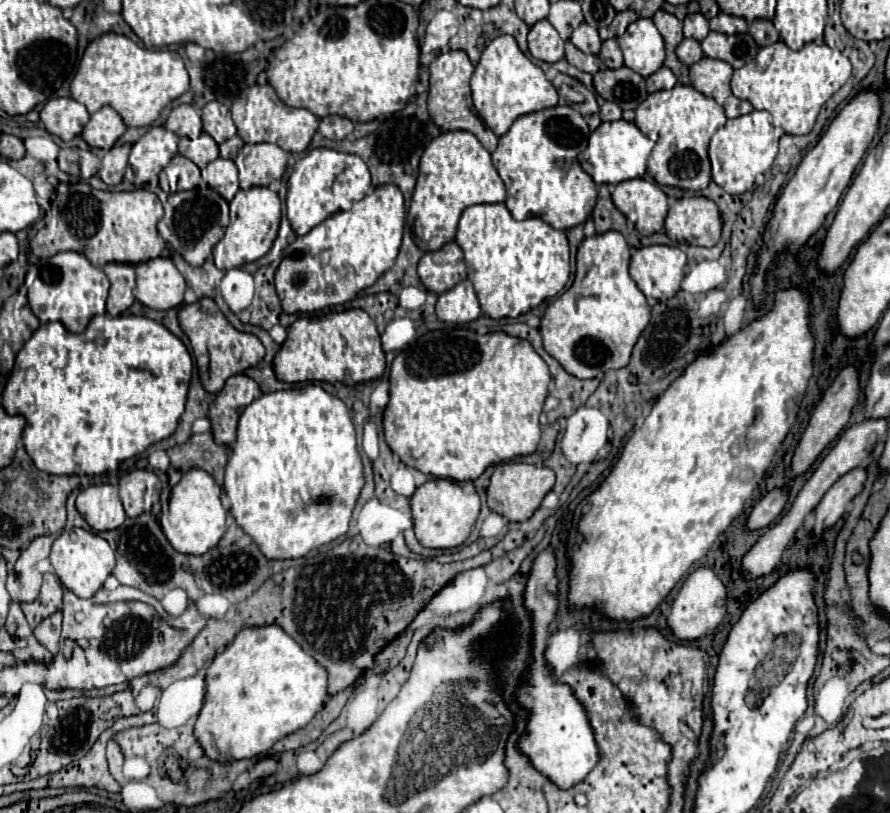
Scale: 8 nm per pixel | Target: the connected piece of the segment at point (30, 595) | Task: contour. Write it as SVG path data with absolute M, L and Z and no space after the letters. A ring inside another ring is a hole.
M44 534L20 550L20 558L14 564L14 574L8 574L8 592L14 602L32 602L38 596L42 584L38 562L48 558L54 540L56 538L52 534Z

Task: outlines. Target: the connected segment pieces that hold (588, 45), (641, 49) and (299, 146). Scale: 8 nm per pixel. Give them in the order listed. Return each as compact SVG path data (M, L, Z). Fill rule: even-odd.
M582 22L582 24L572 32L570 42L572 42L578 50L582 50L584 54L598 54L598 52L600 52L600 44L602 44L602 40L598 38L598 30L592 28L592 26L588 26L586 22Z
M638 18L636 22L632 22L626 32L618 38L622 54L626 52L626 66L638 74L642 74L644 78L648 78L650 74L654 74L662 62L664 62L664 40L660 36L660 32L656 30L654 22L650 18Z
M254 84L246 88L236 102L232 104L232 118L238 128L238 136L246 144L258 144L258 142L274 142L286 152L302 152L308 148L312 136L318 130L318 118L304 110L304 108L290 108L286 106L274 92L272 86Z

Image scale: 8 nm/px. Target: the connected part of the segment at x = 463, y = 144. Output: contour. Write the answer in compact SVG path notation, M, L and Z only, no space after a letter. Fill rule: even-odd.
M464 130L442 132L426 146L420 158L418 180L410 204L410 210L416 210L412 226L414 242L424 252L440 250L454 240L460 214L466 206L504 202L505 199L504 182L492 166L490 152L478 142L478 138Z

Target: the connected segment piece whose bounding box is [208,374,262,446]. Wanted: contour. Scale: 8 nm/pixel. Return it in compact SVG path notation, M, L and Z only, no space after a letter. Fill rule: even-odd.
M236 374L226 380L224 388L216 394L216 400L212 402L210 414L208 414L212 422L214 442L224 446L234 444L240 412L260 394L262 392L258 384L244 374Z

